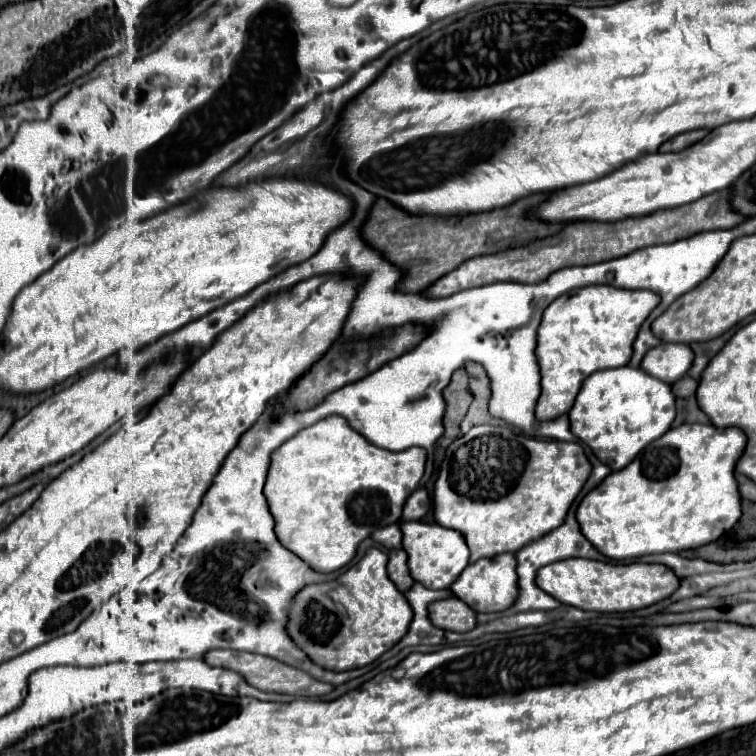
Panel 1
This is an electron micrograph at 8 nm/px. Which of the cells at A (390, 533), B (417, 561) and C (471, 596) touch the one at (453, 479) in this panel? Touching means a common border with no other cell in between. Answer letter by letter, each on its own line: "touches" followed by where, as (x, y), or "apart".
A: apart
B: touches (461, 535)
C: touches (492, 556)

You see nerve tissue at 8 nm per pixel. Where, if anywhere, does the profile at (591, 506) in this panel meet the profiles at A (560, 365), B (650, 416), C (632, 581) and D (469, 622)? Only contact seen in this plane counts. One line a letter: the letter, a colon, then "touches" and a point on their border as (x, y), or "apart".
A: apart
B: touches (640, 451)
C: touches (628, 561)
D: apart

